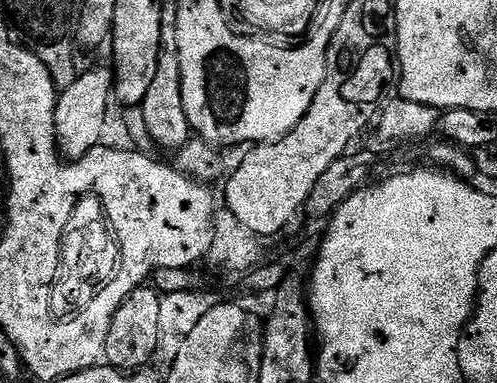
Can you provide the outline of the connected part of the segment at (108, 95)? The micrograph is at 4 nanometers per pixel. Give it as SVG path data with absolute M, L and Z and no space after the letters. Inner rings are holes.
M111 67L81 71L70 87L63 89L56 98L56 146L65 161L81 160L90 150L101 147L102 126L114 100L114 72Z

